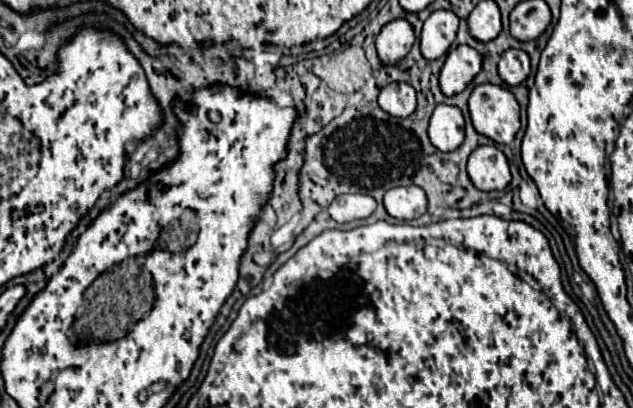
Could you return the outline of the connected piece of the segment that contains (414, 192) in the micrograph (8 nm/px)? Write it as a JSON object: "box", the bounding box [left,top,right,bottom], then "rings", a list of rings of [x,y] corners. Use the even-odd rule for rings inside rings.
{"box":[383,185,427,221],"rings":[[[417,185],[389,189],[383,197],[383,203],[385,203],[387,213],[395,219],[401,219],[401,221],[417,219],[427,211],[425,191]]]}

